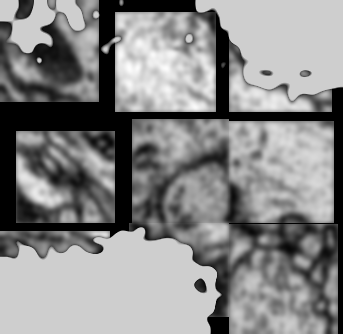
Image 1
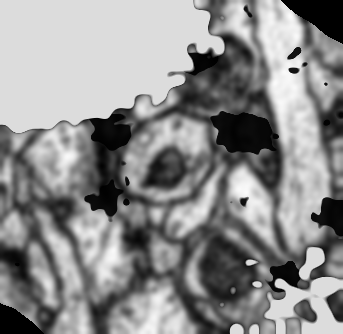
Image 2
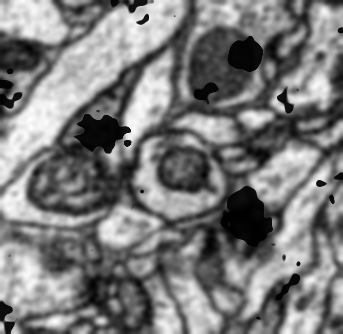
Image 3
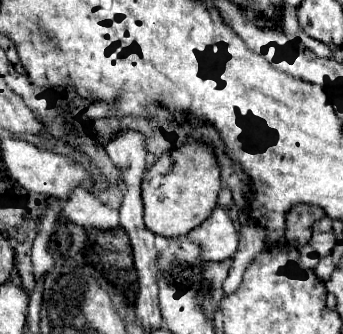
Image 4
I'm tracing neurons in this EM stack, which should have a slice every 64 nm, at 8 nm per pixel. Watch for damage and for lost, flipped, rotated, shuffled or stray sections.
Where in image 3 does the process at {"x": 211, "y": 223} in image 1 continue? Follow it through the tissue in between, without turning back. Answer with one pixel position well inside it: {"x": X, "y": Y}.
{"x": 123, "y": 227}

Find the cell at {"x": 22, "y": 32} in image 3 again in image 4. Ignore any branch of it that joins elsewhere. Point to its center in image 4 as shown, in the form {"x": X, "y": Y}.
{"x": 0, "y": 316}

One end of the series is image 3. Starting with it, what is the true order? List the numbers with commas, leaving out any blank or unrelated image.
3, 2, 4, 1

